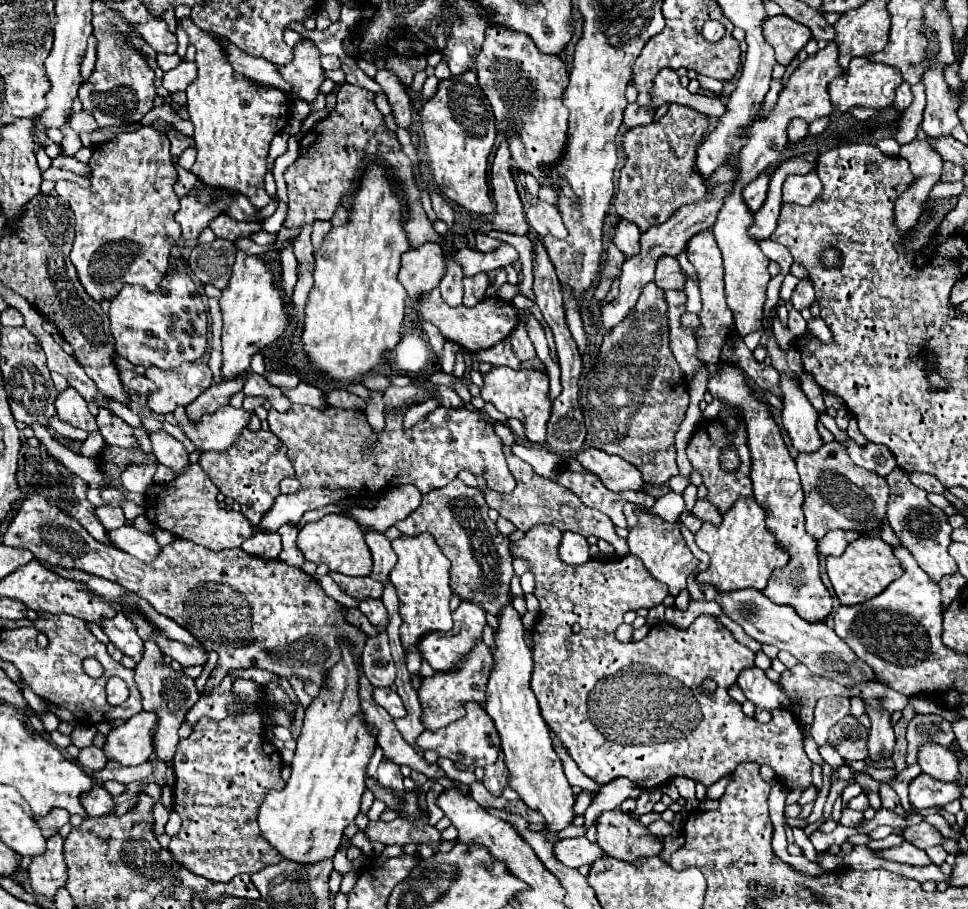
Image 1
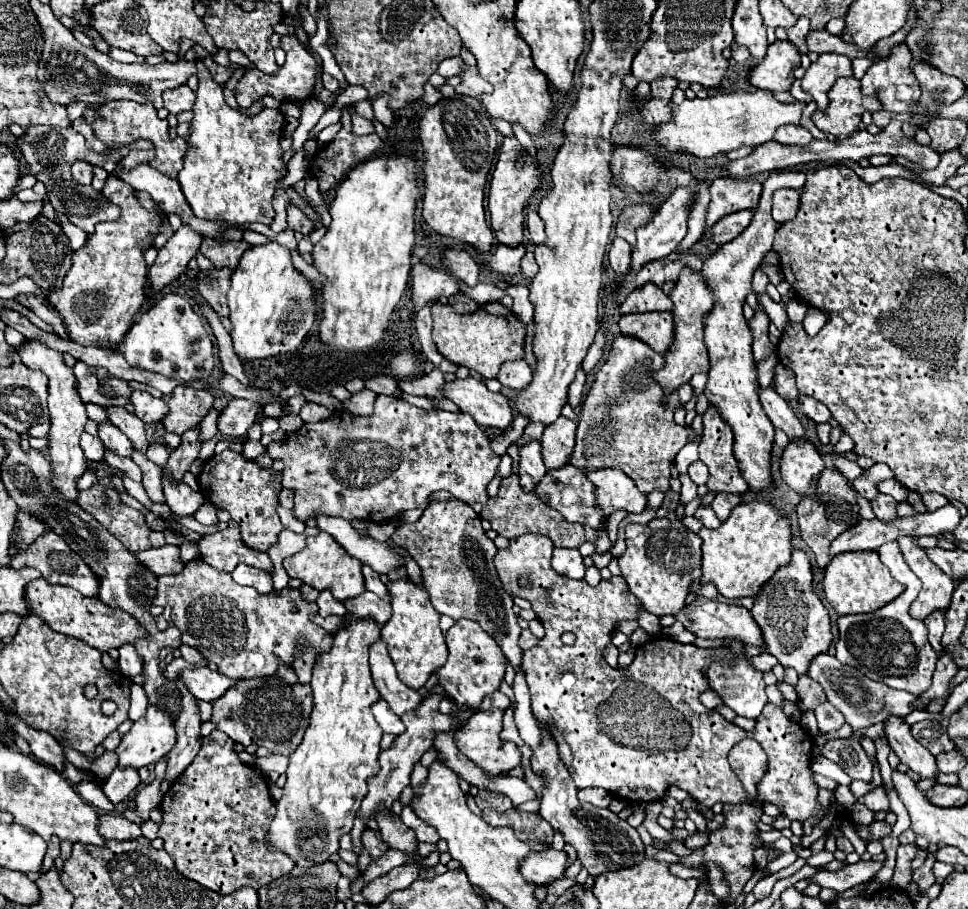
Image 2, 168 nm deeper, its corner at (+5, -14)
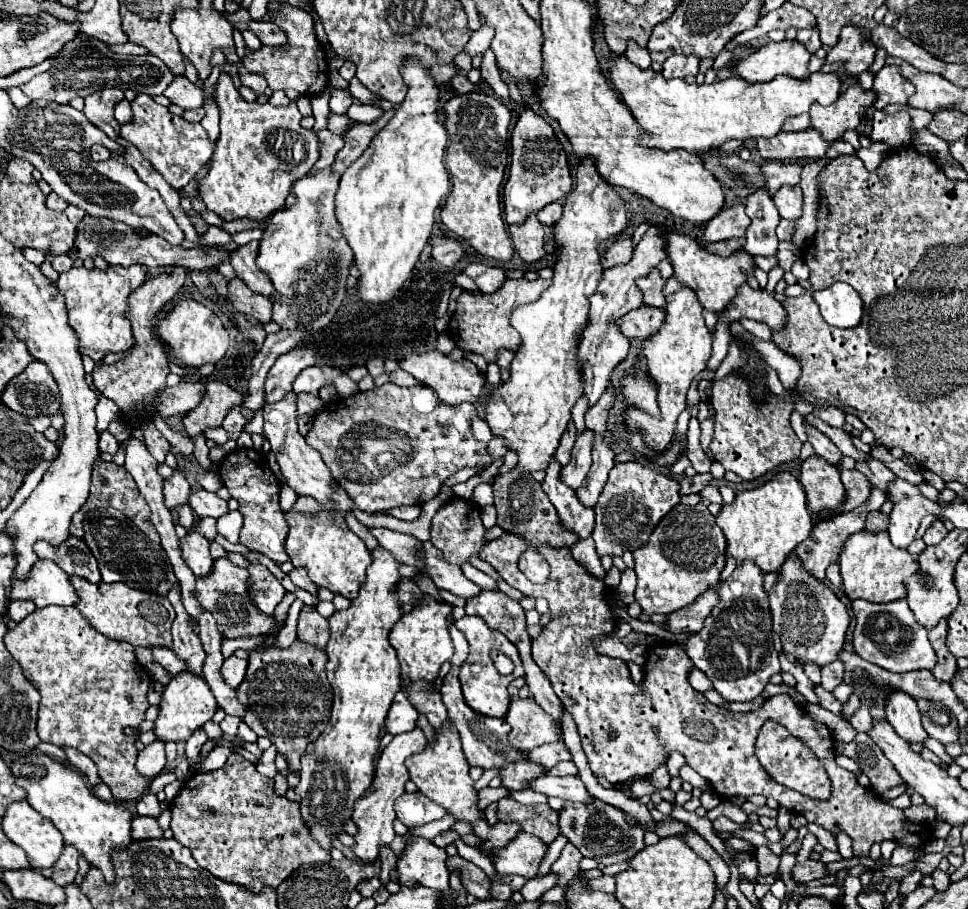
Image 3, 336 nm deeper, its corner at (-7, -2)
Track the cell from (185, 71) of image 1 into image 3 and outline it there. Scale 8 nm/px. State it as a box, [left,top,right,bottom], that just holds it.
[163,76,203,110]

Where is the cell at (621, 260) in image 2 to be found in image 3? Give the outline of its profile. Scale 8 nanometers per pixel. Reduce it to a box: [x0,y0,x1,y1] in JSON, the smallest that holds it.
[601,238,635,268]

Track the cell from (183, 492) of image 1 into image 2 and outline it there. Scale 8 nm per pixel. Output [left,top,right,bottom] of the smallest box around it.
[197,528,273,574]

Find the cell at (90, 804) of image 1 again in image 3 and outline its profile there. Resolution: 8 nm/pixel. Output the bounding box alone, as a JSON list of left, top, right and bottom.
[133,816,163,840]

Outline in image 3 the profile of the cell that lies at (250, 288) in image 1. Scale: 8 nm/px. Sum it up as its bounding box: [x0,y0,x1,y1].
[257,168,353,332]

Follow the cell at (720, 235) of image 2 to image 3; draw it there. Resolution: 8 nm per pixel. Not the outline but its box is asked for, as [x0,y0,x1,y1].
[705,204,751,242]

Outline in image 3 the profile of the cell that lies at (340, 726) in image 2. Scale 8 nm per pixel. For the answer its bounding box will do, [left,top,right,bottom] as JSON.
[295,548,401,852]

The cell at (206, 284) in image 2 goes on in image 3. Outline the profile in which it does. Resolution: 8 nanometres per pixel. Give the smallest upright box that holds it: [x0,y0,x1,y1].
[227,278,271,322]

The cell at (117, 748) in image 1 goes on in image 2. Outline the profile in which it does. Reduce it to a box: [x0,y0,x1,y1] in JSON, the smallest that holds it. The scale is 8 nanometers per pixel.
[119,706,177,768]

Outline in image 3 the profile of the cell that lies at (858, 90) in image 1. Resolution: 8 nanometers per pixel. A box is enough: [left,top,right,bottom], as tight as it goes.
[811,82,875,142]

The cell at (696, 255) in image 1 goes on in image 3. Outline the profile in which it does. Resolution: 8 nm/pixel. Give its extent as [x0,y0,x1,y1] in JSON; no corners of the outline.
[625,276,711,450]

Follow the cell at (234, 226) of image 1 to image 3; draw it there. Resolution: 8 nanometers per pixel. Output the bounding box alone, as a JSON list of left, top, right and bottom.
[229,242,275,298]

